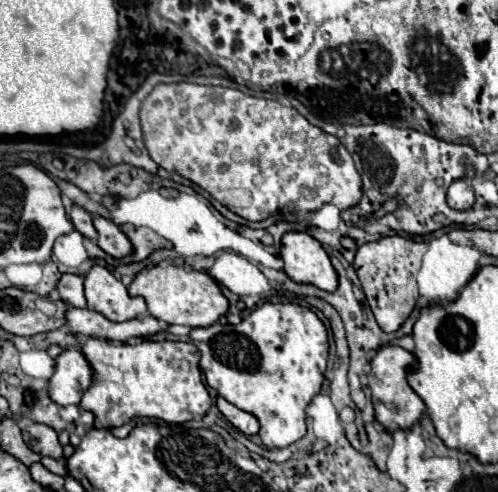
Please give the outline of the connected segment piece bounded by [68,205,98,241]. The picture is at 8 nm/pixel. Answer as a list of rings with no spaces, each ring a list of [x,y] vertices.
[[[74,205],[68,217],[70,217],[74,229],[76,229],[80,235],[88,237],[90,241],[94,241],[94,239],[98,237],[96,229],[94,229],[94,225],[92,225],[92,215],[90,215],[88,211],[84,211],[82,207],[76,207],[76,205]]]

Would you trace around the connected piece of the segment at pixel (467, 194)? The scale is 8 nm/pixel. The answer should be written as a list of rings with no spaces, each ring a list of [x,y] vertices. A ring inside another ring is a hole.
[[[454,181],[448,189],[448,205],[458,211],[466,211],[474,205],[474,191],[466,181]]]

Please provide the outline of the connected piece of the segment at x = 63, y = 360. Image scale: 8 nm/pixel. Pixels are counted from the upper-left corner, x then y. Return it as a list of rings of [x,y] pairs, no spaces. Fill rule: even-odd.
[[[66,349],[56,359],[54,375],[48,381],[48,395],[50,395],[50,399],[56,405],[62,405],[62,407],[66,407],[66,405],[78,405],[80,399],[82,399],[82,393],[90,387],[90,383],[92,383],[92,371],[90,371],[90,365],[84,359],[82,351],[80,349]]]

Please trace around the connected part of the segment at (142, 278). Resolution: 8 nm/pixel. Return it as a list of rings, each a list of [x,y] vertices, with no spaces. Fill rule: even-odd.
[[[158,265],[140,271],[128,287],[128,293],[130,297],[144,297],[148,313],[166,325],[210,327],[228,311],[228,299],[206,271],[186,271],[180,265]]]

